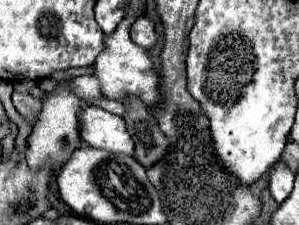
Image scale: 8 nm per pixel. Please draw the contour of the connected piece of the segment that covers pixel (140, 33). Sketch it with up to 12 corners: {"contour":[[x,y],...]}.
{"contour":[[138,17],[130,39],[144,49],[156,43],[154,23]]}

